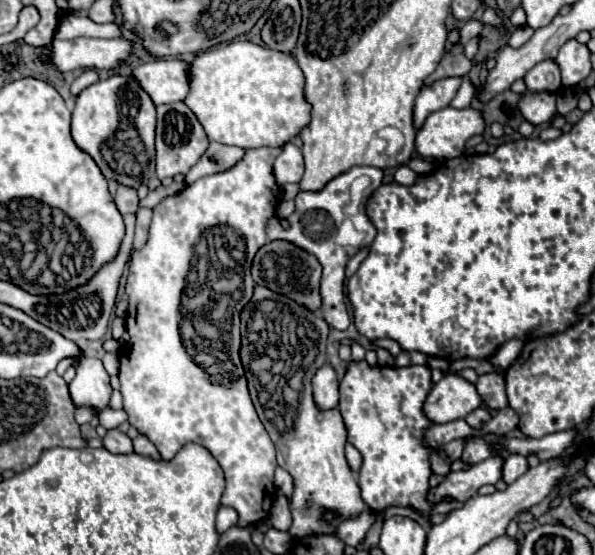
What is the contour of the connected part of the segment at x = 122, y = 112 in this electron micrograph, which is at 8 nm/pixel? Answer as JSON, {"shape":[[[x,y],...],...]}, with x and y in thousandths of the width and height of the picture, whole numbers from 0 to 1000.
{"shape":[[[183,137],[166,144],[146,159],[139,159],[126,173],[126,195],[119,209],[119,245],[126,259],[153,277],[153,285],[170,303],[180,324],[197,324],[200,332],[234,339],[261,317],[261,187],[247,173],[247,166],[234,155],[224,137]]]}

